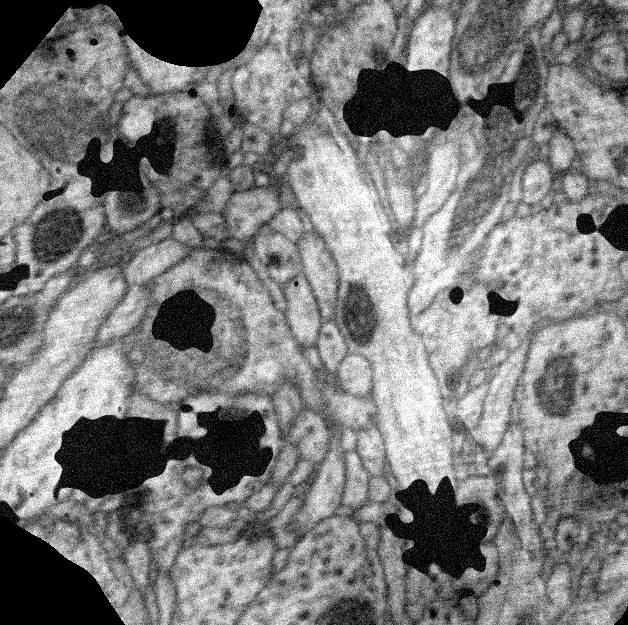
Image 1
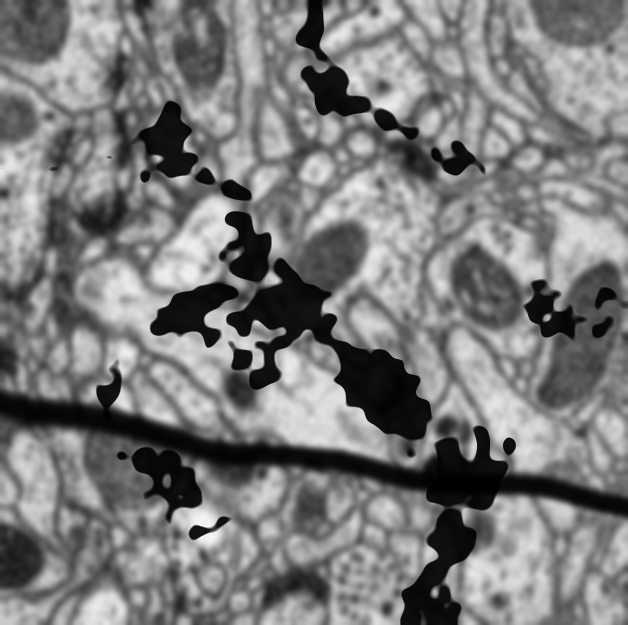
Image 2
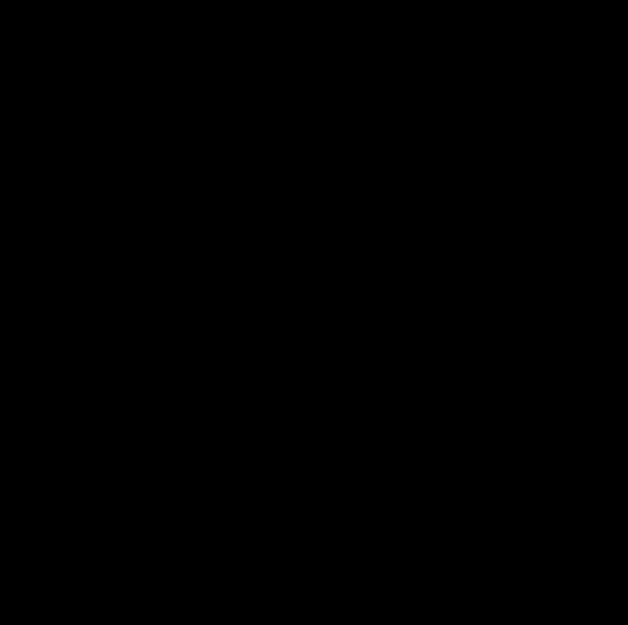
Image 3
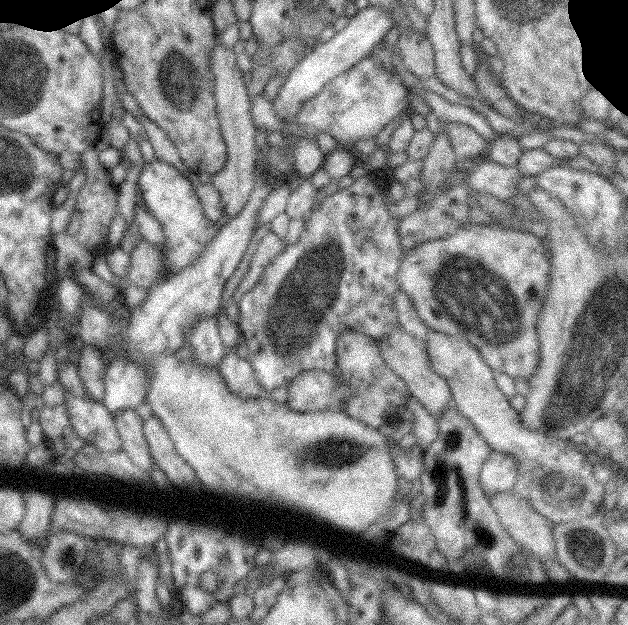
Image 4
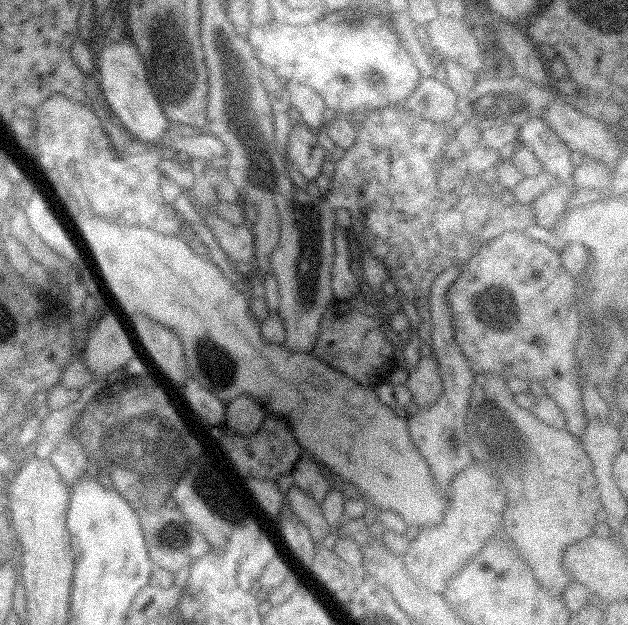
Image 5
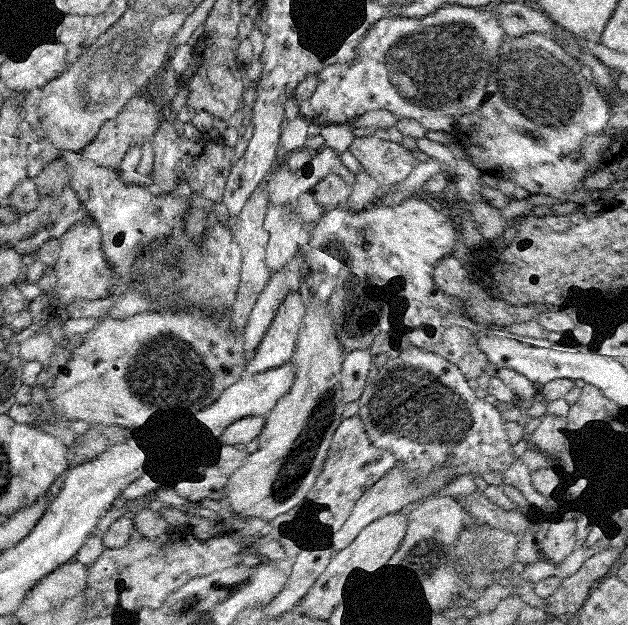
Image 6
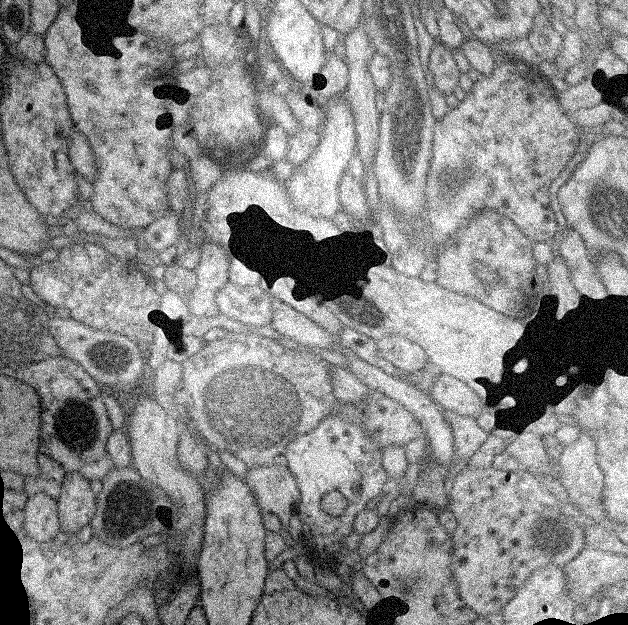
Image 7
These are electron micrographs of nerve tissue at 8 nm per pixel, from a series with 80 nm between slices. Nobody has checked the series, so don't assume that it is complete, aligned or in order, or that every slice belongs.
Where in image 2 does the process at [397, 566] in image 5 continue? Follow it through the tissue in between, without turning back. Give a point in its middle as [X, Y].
[385, 509]

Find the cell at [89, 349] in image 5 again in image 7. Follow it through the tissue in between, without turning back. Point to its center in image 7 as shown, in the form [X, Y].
[212, 274]

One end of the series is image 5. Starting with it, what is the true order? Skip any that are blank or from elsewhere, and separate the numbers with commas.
5, 1, 7, 2, 4, 6

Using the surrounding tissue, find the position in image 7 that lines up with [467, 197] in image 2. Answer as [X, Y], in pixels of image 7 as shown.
[588, 122]

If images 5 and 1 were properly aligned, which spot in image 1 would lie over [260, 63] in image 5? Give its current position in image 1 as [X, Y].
[545, 94]

